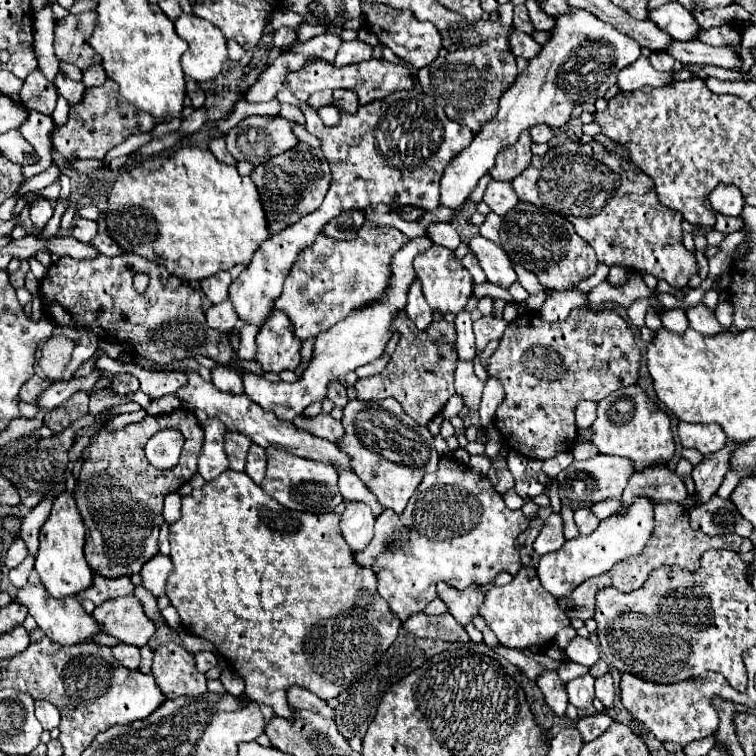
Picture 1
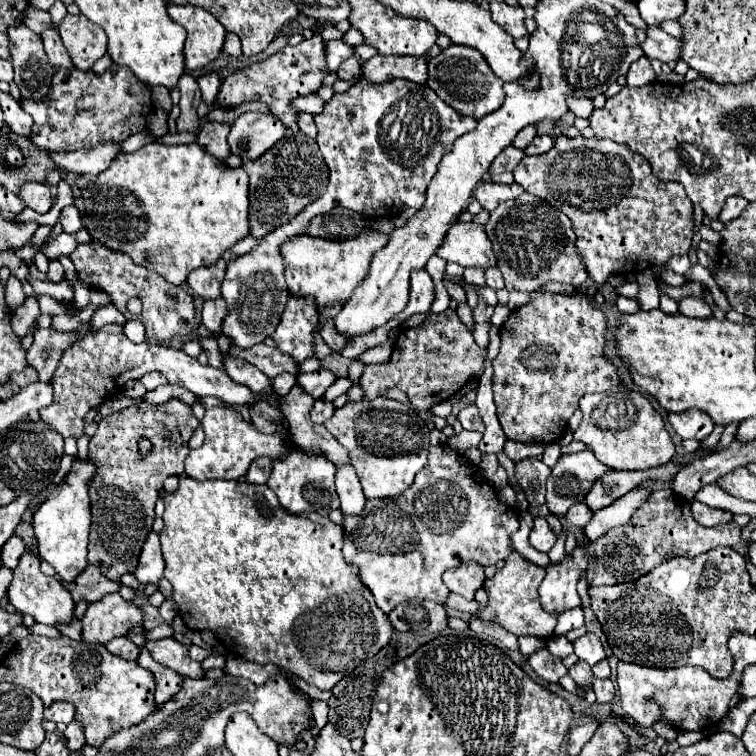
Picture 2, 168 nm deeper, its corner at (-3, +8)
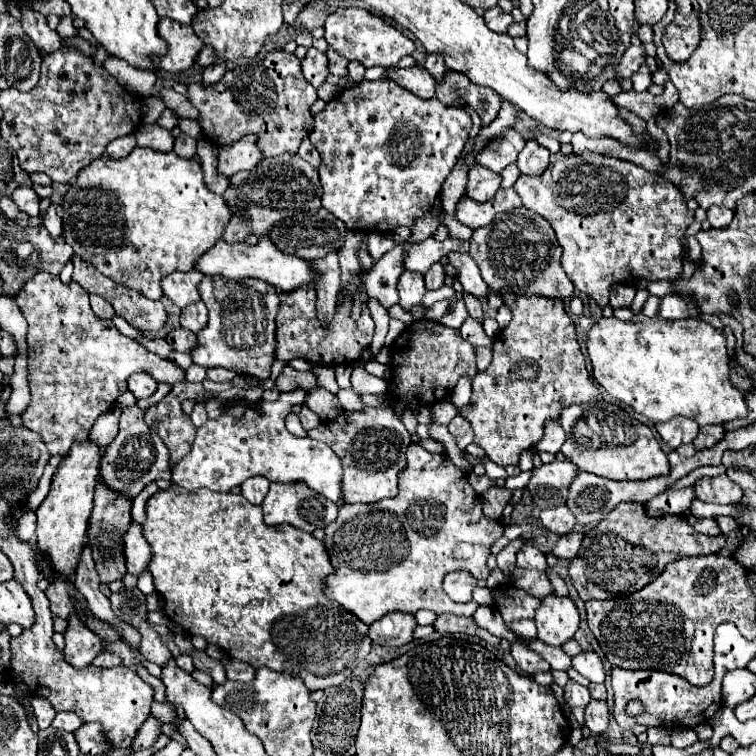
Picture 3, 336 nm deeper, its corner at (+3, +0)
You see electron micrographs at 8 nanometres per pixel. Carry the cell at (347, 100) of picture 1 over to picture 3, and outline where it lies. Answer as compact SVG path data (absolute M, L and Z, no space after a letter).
M328 48L324 54L326 54L326 58L328 58L328 70L330 70L330 74L348 76L348 70L346 70L348 60L346 60L344 56L340 56L334 48Z

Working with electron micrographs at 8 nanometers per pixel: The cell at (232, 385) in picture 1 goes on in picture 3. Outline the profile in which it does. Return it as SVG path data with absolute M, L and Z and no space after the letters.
M176 328L166 336L166 342L178 352L190 352L190 346L194 346L194 338L196 338L194 332L186 328Z

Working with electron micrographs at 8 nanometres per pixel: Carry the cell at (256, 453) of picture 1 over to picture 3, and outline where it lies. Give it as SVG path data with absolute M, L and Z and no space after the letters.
M250 478L242 484L242 496L252 502L252 504L262 504L264 496L268 494L268 486L270 482L266 482L266 478Z

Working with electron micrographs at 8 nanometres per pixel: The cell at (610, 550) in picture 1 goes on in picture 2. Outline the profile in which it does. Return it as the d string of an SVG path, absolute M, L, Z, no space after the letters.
M584 536L582 544L578 544L570 554L566 554L562 562L546 566L546 578L538 588L540 602L546 610L564 612L580 606L576 584L588 570L588 564L592 558L588 552L588 546L590 546L590 540Z

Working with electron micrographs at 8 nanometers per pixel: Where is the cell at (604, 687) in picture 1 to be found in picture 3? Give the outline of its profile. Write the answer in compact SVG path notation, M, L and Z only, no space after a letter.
M592 700L590 706L586 708L586 726L590 730L592 736L600 736L608 730L608 722L610 722L610 714L606 708L604 700Z

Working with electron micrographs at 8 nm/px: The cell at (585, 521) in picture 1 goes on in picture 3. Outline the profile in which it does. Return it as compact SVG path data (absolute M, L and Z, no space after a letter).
M558 506L558 508L550 508L550 510L542 510L540 512L540 522L548 532L554 532L558 536L572 532L574 530L574 514L570 514L570 510L566 506Z

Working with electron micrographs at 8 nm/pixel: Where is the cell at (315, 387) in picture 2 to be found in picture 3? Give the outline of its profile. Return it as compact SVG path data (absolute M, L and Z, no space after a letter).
M304 390L280 394L276 402L244 404L232 402L216 420L208 420L198 428L192 450L172 466L172 482L184 490L208 488L214 492L230 492L252 476L264 476L270 482L302 482L332 502L342 502L342 466L340 458L326 444L312 438L296 438L286 430L286 416L294 404L302 404Z

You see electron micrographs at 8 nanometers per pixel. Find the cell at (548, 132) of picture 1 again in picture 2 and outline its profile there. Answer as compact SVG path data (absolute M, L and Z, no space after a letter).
M526 126L526 128L522 128L522 130L518 132L518 136L514 138L514 146L526 148L526 146L532 142L534 136L536 136L536 128L534 128L534 126Z

